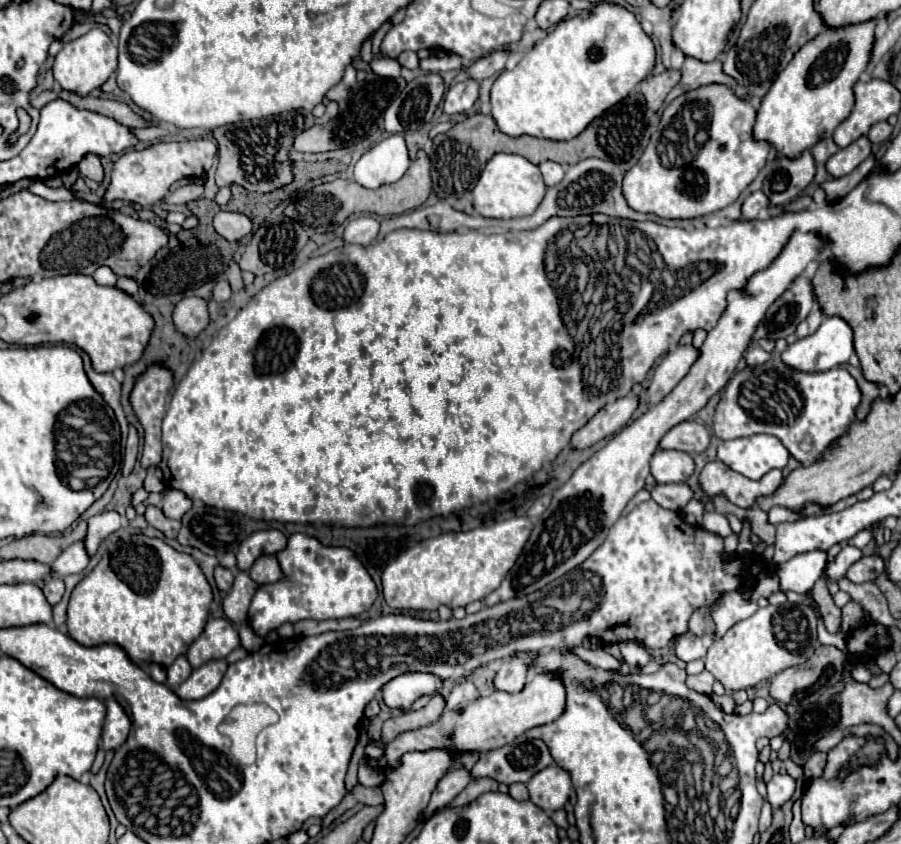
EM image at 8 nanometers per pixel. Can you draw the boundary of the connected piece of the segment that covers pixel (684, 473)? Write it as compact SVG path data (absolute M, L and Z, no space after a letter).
M656 449L650 461L650 473L656 483L684 483L694 473L694 461L684 451Z

